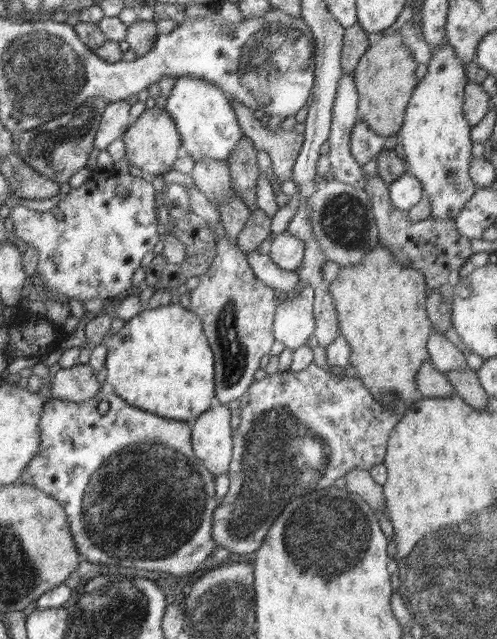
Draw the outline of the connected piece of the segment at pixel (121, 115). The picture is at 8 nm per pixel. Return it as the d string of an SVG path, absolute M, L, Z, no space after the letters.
M117 100L106 105L105 111L101 116L98 130L93 140L93 145L104 150L110 146L116 138L120 138L130 126L130 110L131 105L124 100Z

